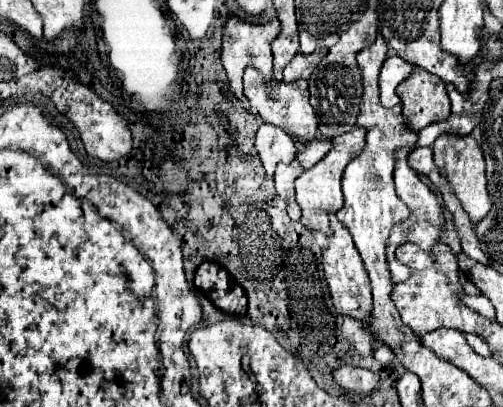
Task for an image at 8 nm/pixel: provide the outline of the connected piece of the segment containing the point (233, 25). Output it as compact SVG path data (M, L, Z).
M228 17L226 25L224 25L224 35L222 35L222 65L224 65L226 73L228 73L232 93L244 103L246 109L250 109L250 103L248 103L248 99L242 93L242 73L244 73L244 69L248 65L252 65L260 73L272 75L272 51L270 51L270 43L276 39L278 33L280 33L280 23L276 19L264 21L264 23L250 23L250 21L242 21L238 17Z

